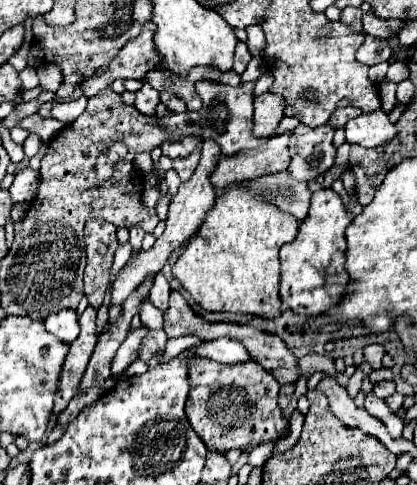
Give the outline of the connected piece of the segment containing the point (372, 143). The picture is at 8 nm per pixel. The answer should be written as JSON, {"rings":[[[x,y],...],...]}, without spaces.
{"rings":[[[378,109],[372,113],[364,113],[346,123],[346,141],[362,147],[378,147],[392,141],[398,135],[394,123],[390,123],[388,115]]]}

